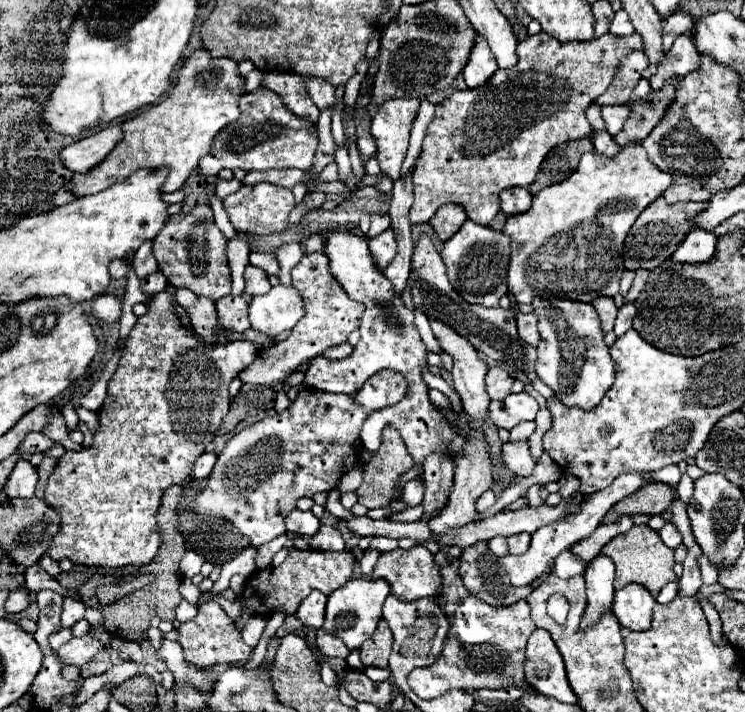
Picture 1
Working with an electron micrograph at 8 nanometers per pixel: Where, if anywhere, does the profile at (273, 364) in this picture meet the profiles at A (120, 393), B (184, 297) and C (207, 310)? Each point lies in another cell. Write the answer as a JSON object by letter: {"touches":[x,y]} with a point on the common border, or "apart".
{"A":{"touches":[249,364]},"B":"apart","C":"apart"}

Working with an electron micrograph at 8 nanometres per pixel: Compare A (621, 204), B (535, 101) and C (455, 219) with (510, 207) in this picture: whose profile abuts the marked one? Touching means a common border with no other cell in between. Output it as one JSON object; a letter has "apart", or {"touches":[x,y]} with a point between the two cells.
{"A":{"touches":[523,211]},"B":{"touches":[506,189]},"C":"apart"}

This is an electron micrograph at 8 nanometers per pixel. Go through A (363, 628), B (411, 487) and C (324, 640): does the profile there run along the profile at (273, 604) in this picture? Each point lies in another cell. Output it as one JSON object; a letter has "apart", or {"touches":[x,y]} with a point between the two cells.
{"A":{"touches":[339,587]},"B":"apart","C":"apart"}

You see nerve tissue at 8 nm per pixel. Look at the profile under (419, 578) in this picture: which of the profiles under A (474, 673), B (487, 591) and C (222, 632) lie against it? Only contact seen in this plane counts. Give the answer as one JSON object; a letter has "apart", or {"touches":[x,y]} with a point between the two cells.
{"A":{"touches":[441,582]},"B":"apart","C":"apart"}

